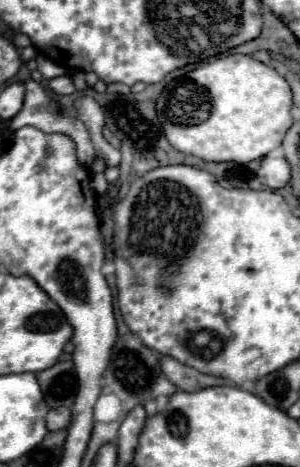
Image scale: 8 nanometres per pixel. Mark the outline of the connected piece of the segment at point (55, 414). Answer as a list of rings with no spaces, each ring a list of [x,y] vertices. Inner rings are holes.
[[[64,406],[62,408],[52,408],[46,416],[46,428],[50,432],[64,430],[64,428],[68,428],[68,424],[70,424],[70,410],[64,408]]]

